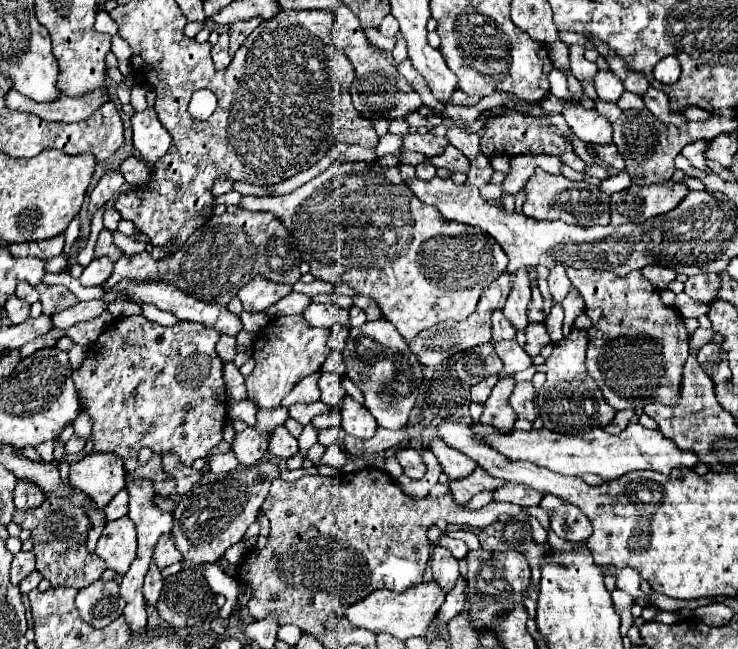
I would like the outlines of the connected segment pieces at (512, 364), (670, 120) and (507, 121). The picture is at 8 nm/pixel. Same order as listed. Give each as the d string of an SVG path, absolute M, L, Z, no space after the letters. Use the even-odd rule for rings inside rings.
M515 339L513 341L503 341L503 343L493 341L493 347L495 347L495 353L505 363L505 369L503 369L505 375L513 375L513 373L523 371L531 365L531 357L523 351L523 347Z
M649 87L649 91L643 95L643 101L645 105L649 107L649 111L659 119L663 121L665 125L683 125L687 123L687 119L683 119L683 115L677 115L677 113L671 113L671 103L667 99L667 95L659 89L653 89Z
M503 107L501 115L493 115L485 119L485 129L487 133L481 137L481 149L487 157L491 157L489 151L497 151L501 155L525 155L525 153L533 153L533 155L555 155L561 159L561 163L569 165L575 171L583 171L583 161L575 155L573 147L569 141L565 141L565 137L561 137L559 133L553 131L549 119L543 119L543 115L529 115L523 111L515 111L515 109L507 109Z

